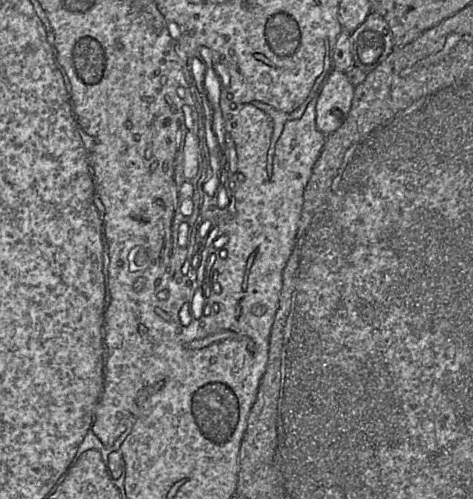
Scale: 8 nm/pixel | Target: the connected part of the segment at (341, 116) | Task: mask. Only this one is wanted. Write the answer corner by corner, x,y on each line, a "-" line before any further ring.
333,70
321,87
316,102
315,124
325,136
345,121
354,94
354,86
346,74

